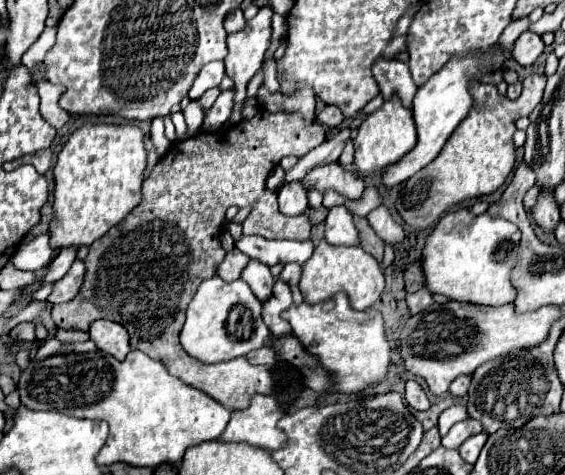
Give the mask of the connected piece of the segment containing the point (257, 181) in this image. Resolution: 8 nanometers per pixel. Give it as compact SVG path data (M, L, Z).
M259 109L249 121L241 121L232 127L223 127L217 133L199 133L191 139L173 143L171 151L159 159L149 179L143 181L141 203L123 219L123 223L111 227L101 239L97 239L85 259L87 273L83 287L69 303L53 305L53 321L59 329L79 329L87 331L91 321L109 319L121 323L131 335L131 347L147 353L149 357L165 363L171 375L183 379L185 383L201 389L203 393L217 399L229 409L245 409L253 395L273 393L273 373L263 365L249 365L245 357L235 357L231 361L207 365L185 353L179 343L179 331L185 321L187 303L193 299L199 283L207 277L217 275L217 265L225 259L225 249L221 247L219 235L230 206L251 207L243 231L245 235L261 235L265 239L299 239L311 241L311 221L309 217L287 217L277 209L277 195L265 187L269 173L287 155L303 157L305 153L323 143L326 130L320 123L305 125L301 117L291 113L271 113Z

